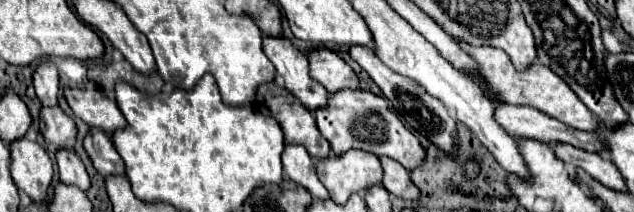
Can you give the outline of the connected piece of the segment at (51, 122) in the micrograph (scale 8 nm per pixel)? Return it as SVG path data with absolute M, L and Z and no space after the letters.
M59 107L57 109L41 109L43 121L43 137L55 149L73 149L69 141L77 139L77 125L71 117L67 117Z

